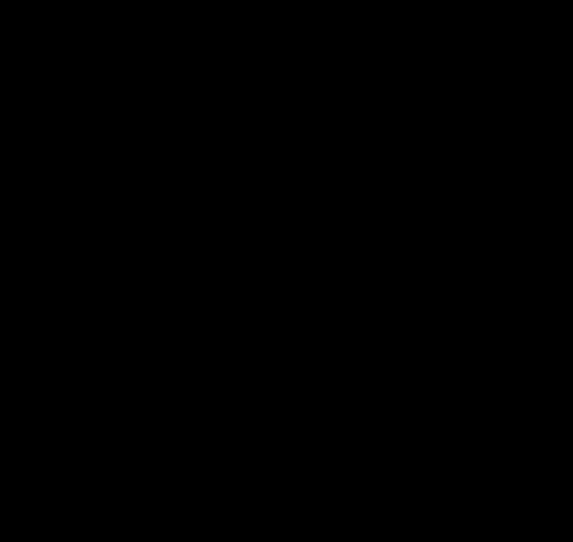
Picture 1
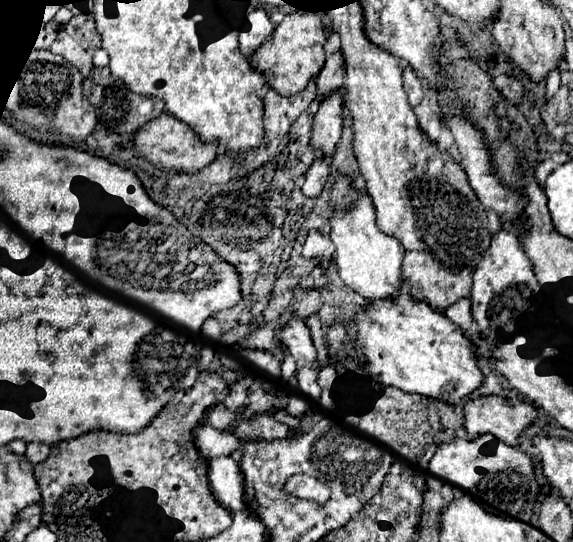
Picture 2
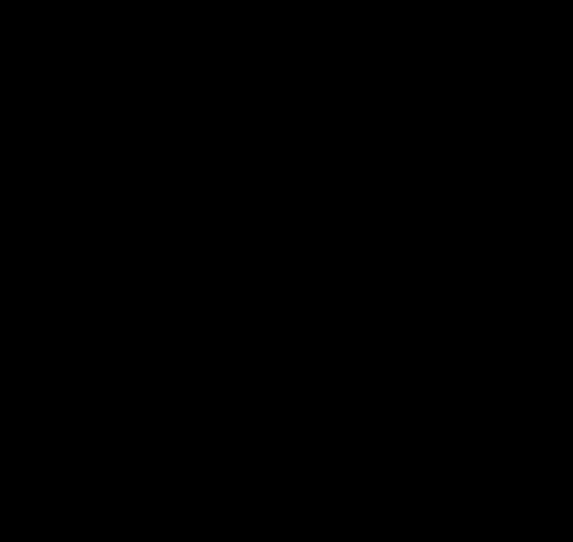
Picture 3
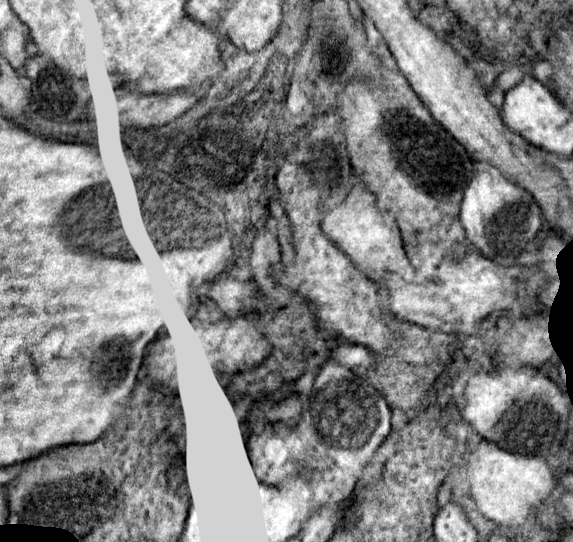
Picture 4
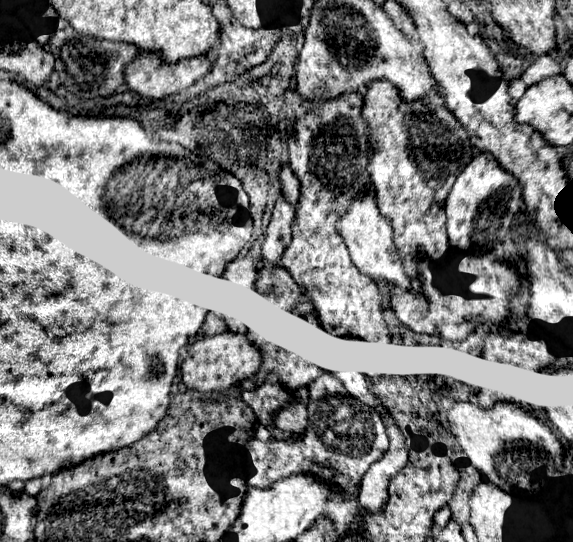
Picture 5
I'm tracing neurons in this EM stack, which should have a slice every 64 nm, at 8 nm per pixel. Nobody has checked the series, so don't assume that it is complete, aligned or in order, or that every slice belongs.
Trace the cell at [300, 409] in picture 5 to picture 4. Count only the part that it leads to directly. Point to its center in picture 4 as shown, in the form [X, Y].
[288, 408]

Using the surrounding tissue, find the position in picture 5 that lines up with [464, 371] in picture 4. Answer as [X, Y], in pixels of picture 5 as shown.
[447, 398]

